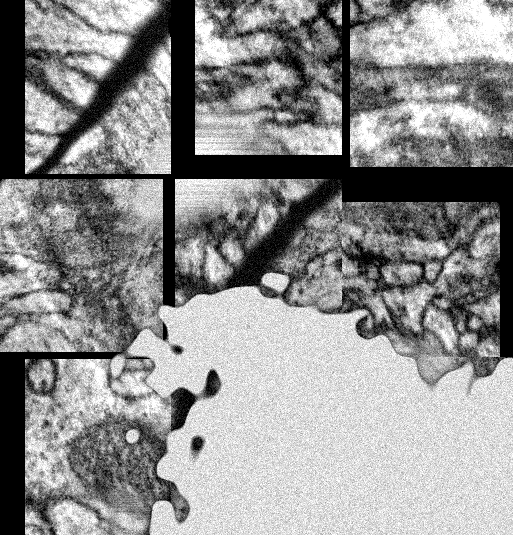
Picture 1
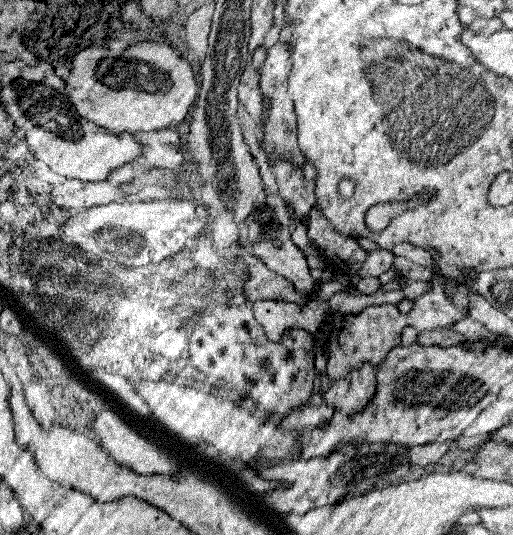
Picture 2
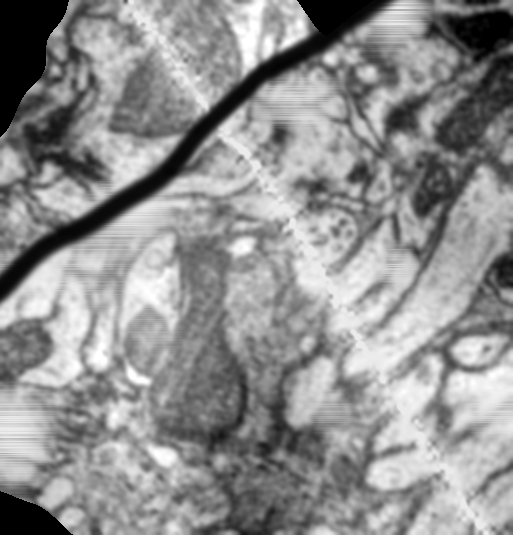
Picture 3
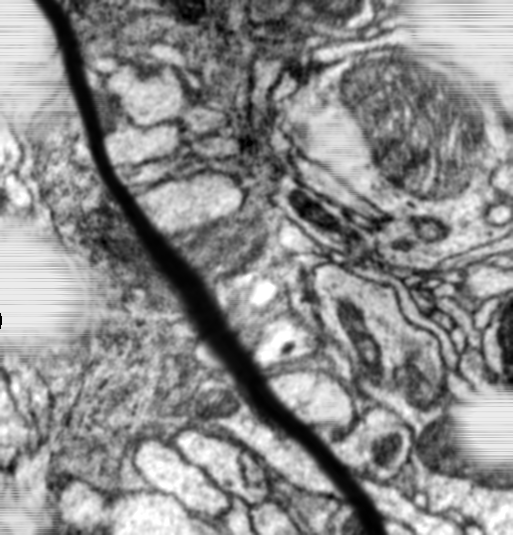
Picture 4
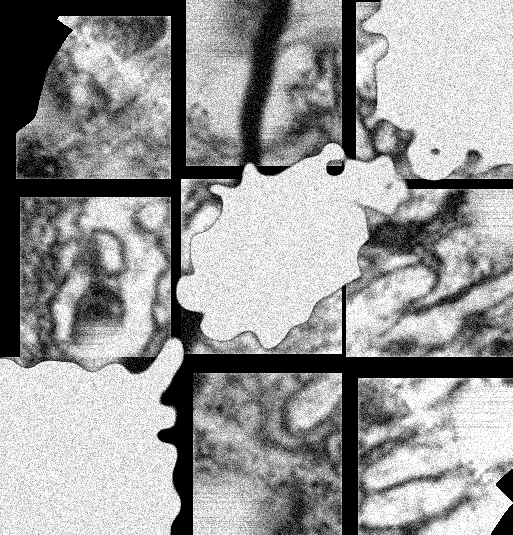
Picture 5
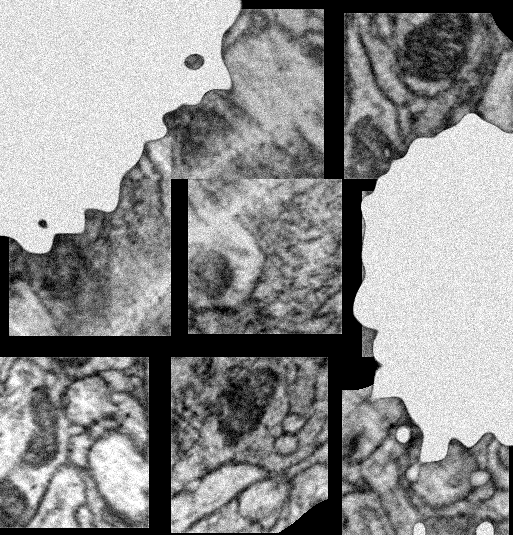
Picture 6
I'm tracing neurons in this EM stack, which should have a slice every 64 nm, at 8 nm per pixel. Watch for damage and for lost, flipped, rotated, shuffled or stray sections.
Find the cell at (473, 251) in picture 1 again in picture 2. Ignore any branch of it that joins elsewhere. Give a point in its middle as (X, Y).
(357, 388)

